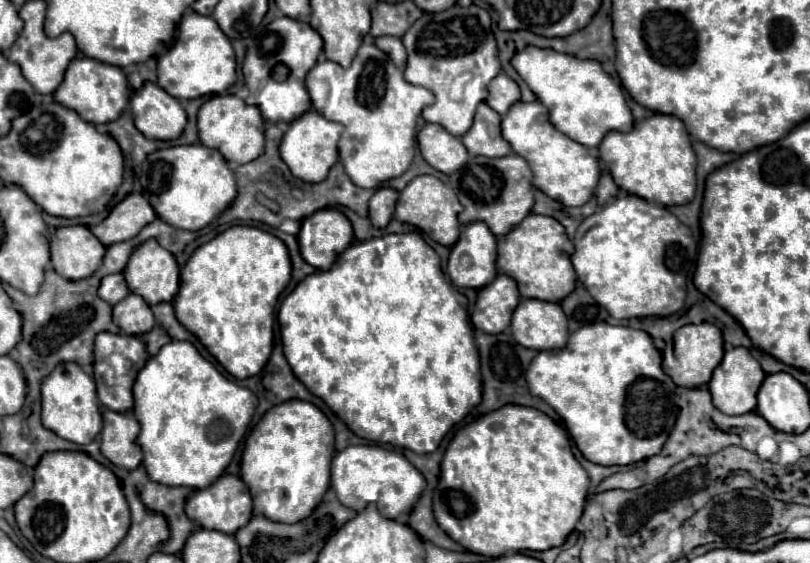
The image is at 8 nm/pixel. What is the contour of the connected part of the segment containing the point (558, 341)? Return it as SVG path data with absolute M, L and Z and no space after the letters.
M521 300L515 308L511 332L515 342L533 350L557 350L567 346L567 316L559 304Z

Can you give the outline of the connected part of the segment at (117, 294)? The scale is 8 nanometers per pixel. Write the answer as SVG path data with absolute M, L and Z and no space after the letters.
M109 274L109 276L105 276L101 280L99 298L103 298L105 302L109 302L111 306L115 306L127 294L129 294L129 288L127 288L127 282L125 282L123 274Z

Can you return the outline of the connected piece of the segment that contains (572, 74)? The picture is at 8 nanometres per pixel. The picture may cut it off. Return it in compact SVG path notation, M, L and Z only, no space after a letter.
M527 46L511 60L519 76L535 92L537 100L549 110L551 124L583 146L599 146L607 132L627 132L633 128L633 116L625 102L621 86L603 72L597 60L579 60L555 50Z

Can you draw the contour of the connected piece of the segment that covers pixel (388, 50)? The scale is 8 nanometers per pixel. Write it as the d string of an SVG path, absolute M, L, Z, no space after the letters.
M391 36L375 38L375 46L379 46L379 50L383 50L395 62L395 66L405 70L407 52L405 52L405 46L403 46L403 42L399 38L391 38Z

